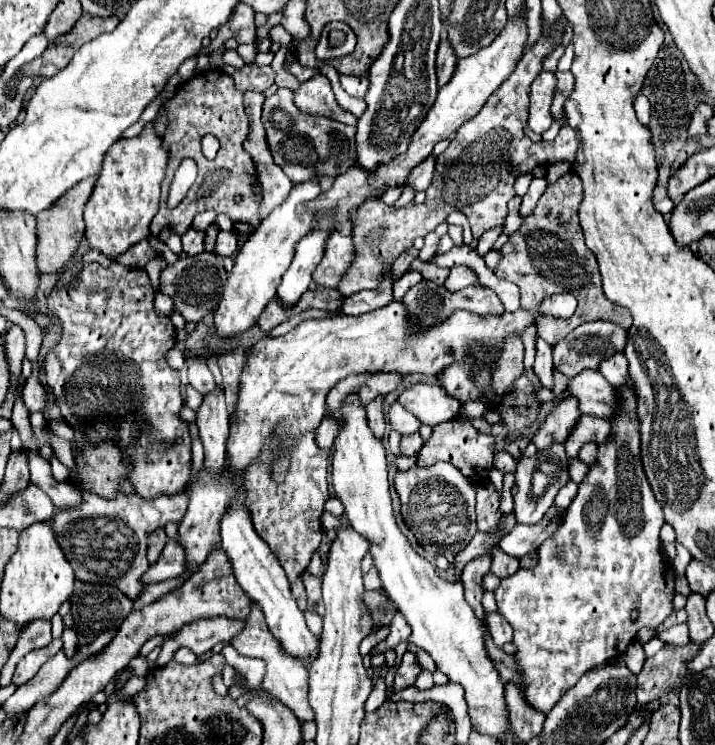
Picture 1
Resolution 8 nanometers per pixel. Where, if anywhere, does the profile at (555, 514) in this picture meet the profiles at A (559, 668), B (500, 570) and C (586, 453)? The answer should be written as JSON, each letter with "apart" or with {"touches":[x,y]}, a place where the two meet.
{"A":{"touches":[554,531]},"B":{"touches":[506,553]},"C":"apart"}

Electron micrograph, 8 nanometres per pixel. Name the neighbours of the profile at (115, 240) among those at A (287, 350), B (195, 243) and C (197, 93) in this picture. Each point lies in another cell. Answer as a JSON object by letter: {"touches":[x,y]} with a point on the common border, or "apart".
{"A":"apart","B":"apart","C":{"touches":[160,184]}}

